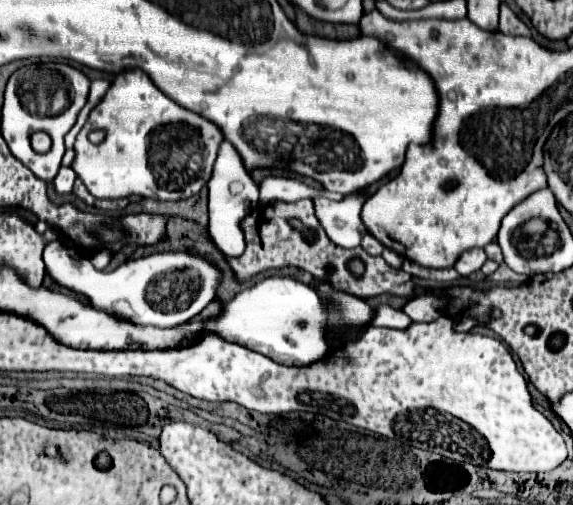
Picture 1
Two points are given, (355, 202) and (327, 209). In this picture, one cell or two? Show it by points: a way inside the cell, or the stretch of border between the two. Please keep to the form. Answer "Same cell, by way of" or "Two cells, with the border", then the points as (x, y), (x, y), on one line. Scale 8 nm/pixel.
Same cell, by way of (341, 209)

